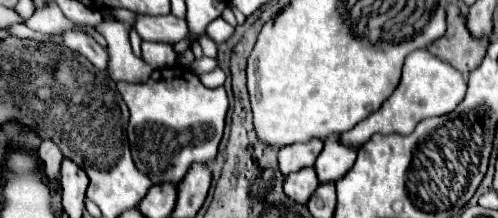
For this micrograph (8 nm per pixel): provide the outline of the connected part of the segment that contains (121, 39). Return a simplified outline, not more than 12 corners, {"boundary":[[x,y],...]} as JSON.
{"boundary":[[102,22],[110,76],[146,82],[152,68],[134,56],[124,22]]}

